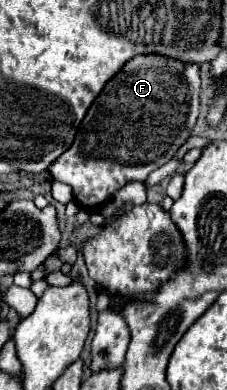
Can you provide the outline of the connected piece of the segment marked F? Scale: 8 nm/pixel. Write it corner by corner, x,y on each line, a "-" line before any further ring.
138,55
132,57
102,89
90,105
82,129
78,131
72,147
48,169
52,179
72,185
74,199
84,209
96,209
110,201
114,191
128,181
146,181
146,177
168,163
176,151
186,143
196,125
200,109
200,69
196,63
182,63
164,55

